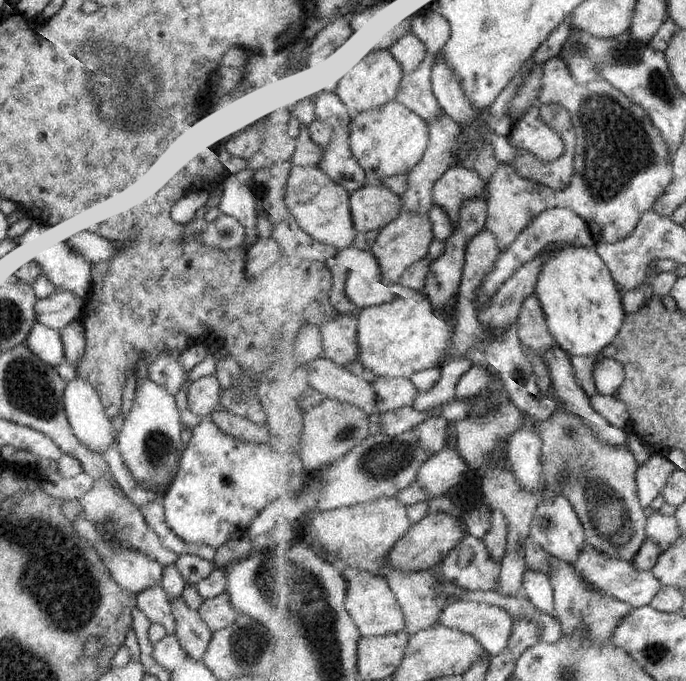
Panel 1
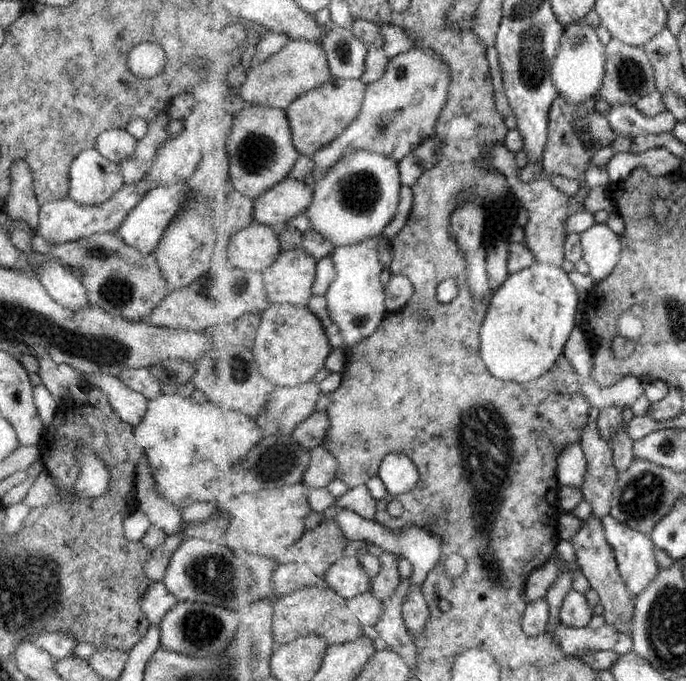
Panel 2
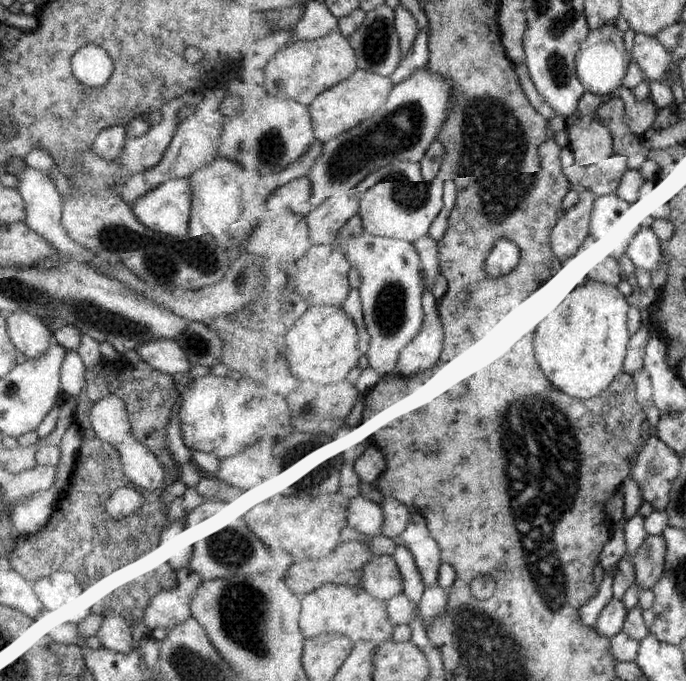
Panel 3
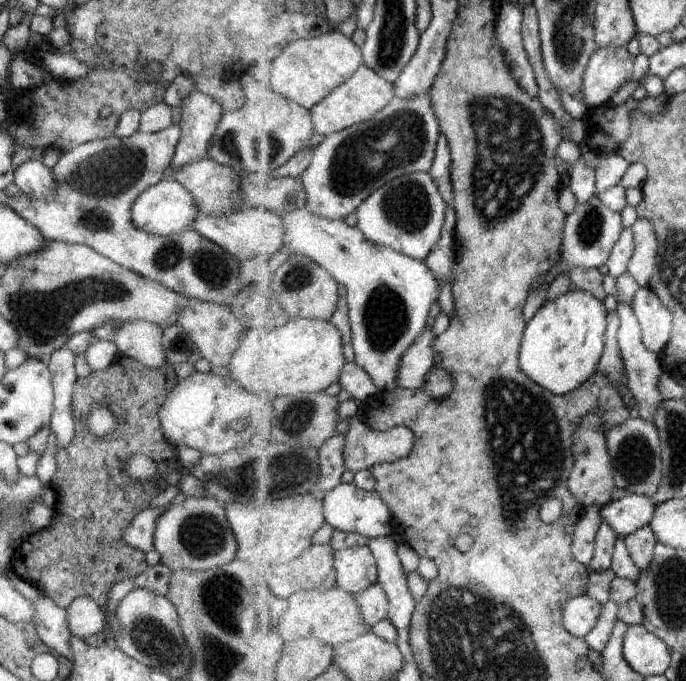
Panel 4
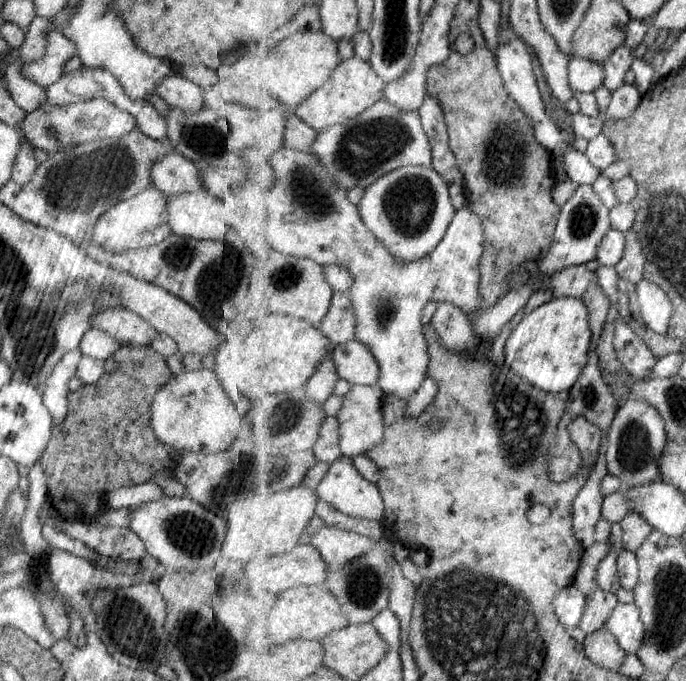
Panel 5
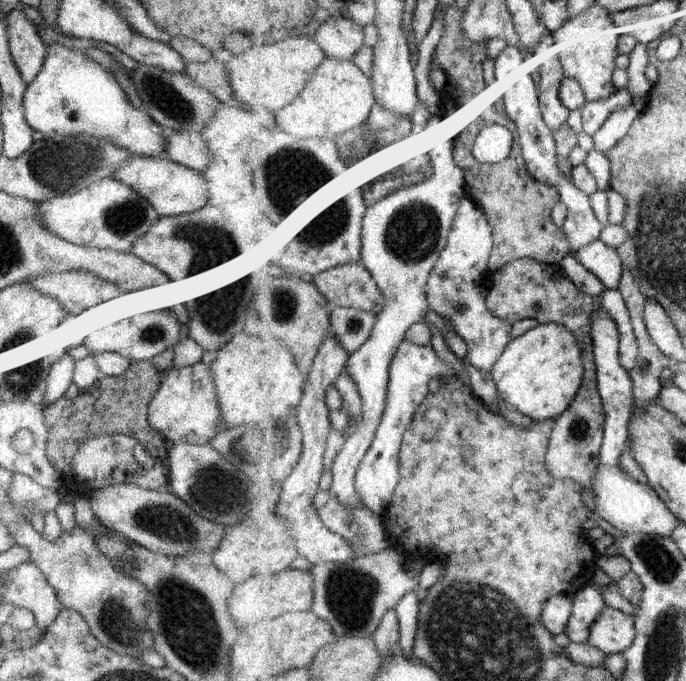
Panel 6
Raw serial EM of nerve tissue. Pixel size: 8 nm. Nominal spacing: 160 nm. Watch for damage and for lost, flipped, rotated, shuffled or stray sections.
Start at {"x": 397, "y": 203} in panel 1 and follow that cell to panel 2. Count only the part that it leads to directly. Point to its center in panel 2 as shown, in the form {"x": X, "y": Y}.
{"x": 292, "y": 197}

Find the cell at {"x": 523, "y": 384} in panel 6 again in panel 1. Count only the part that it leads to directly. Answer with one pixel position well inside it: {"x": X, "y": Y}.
{"x": 584, "y": 305}

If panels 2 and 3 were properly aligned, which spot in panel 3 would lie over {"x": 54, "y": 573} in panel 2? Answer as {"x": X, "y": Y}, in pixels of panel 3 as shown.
{"x": 81, "y": 546}

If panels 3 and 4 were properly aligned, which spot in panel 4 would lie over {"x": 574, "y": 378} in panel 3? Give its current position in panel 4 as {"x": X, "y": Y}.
{"x": 557, "y": 370}

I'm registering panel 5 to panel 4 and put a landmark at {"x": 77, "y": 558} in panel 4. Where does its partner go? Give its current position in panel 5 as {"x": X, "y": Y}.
{"x": 77, "y": 566}

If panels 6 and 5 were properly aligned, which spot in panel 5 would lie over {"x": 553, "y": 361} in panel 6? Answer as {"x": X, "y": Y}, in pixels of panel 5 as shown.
{"x": 549, "y": 345}

